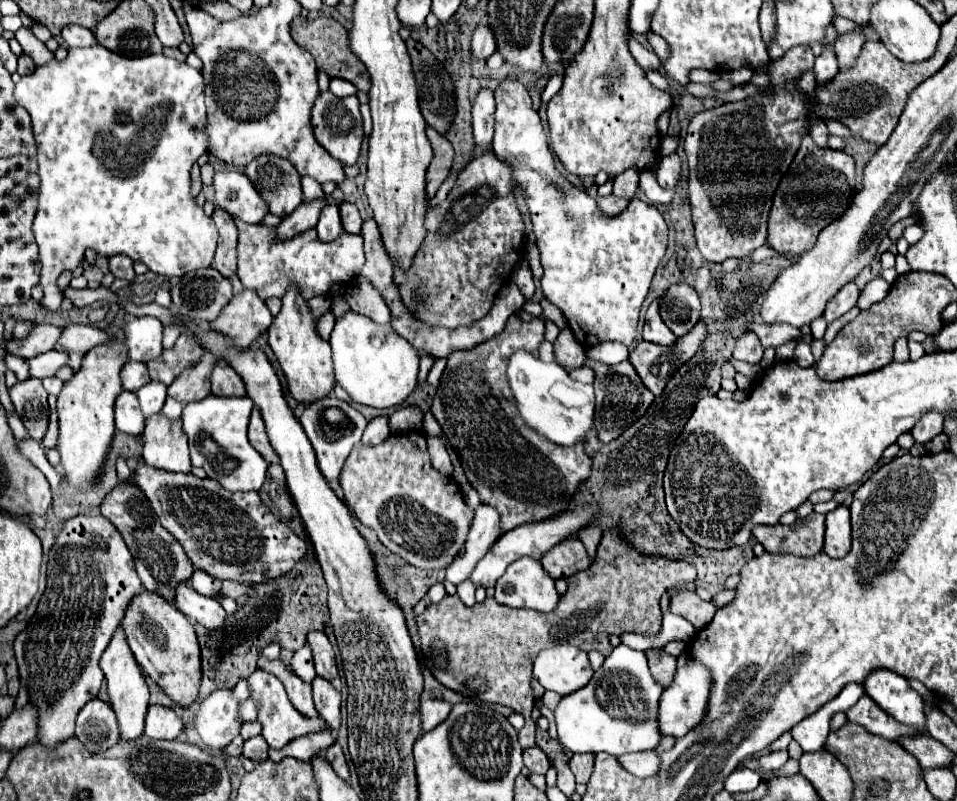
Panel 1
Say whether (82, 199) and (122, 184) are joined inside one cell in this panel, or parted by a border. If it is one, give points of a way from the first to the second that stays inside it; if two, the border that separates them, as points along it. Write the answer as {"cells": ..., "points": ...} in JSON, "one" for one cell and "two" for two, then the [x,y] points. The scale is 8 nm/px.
{"cells":"one","points":[[94,192]]}

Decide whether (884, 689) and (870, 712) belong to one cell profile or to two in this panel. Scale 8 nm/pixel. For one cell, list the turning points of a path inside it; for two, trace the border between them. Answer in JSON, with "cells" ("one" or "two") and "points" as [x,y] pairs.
{"cells":"two","points":[[865,694],[871,697],[880,709],[883,709],[890,717],[893,717],[893,720],[899,721],[901,724],[907,725],[919,732]]}

